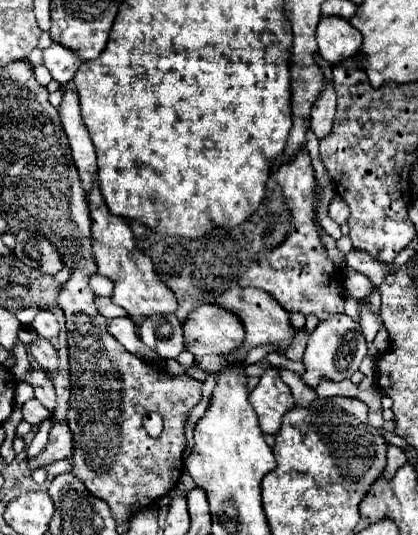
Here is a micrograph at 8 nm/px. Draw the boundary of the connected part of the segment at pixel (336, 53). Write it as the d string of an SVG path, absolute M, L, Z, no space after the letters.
M324 16L316 30L316 42L320 56L330 64L338 64L362 48L362 34L344 18Z

